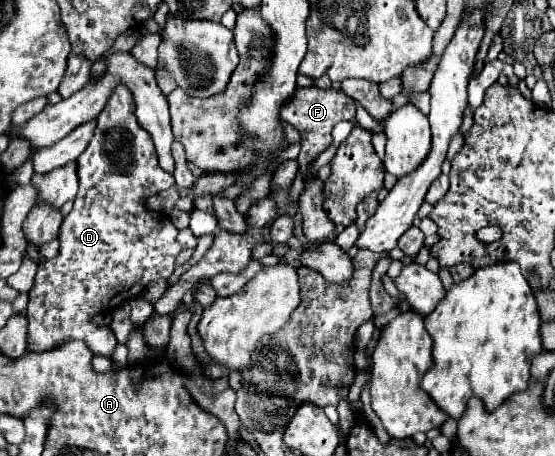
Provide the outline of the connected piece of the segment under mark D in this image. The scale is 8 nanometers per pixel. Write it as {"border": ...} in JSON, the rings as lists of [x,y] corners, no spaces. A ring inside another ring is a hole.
{"border":[[[119,85],[119,87],[113,91],[113,95],[109,97],[107,107],[105,107],[105,109],[99,113],[99,117],[97,117],[97,127],[95,127],[95,133],[93,133],[93,137],[91,137],[91,143],[87,145],[87,149],[85,149],[85,151],[79,155],[79,159],[77,159],[79,193],[77,193],[77,197],[75,197],[75,203],[73,203],[71,213],[65,217],[65,221],[63,221],[63,225],[61,225],[61,233],[59,233],[61,251],[59,251],[57,257],[39,263],[39,271],[37,271],[37,275],[35,275],[35,285],[33,285],[33,289],[29,291],[29,305],[27,305],[27,321],[29,321],[27,347],[29,347],[29,351],[39,351],[39,353],[41,353],[41,351],[53,349],[55,343],[59,343],[59,341],[65,341],[65,339],[79,339],[79,341],[87,343],[87,347],[89,347],[95,355],[105,355],[105,357],[111,355],[113,349],[115,349],[115,345],[117,345],[117,339],[115,339],[114,333],[110,328],[100,328],[99,325],[95,325],[95,323],[89,323],[91,317],[93,317],[93,315],[99,315],[99,313],[103,313],[103,311],[113,311],[113,309],[117,309],[123,301],[129,301],[129,299],[139,297],[141,291],[143,291],[151,281],[161,279],[161,277],[163,277],[163,279],[169,279],[169,277],[173,275],[175,257],[181,253],[181,245],[179,245],[177,239],[175,239],[175,237],[177,237],[177,229],[171,225],[171,221],[169,221],[167,215],[160,214],[160,217],[153,217],[153,211],[147,209],[145,199],[151,197],[151,195],[155,195],[155,193],[159,193],[159,191],[163,191],[163,189],[173,187],[173,185],[175,185],[175,179],[173,179],[171,173],[167,173],[167,171],[163,171],[163,169],[159,167],[157,155],[155,155],[155,149],[153,149],[153,141],[151,141],[151,135],[137,123],[133,111],[135,111],[135,103],[133,103],[131,91],[129,91],[125,85]],[[139,221],[143,221],[143,237],[141,237],[141,231],[139,231],[139,225],[137,225]]]}

